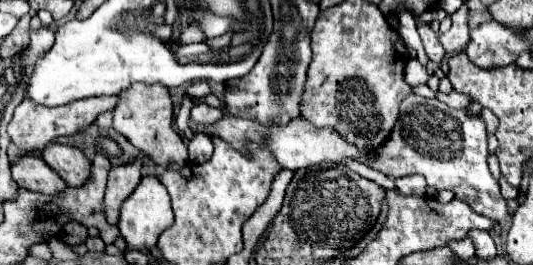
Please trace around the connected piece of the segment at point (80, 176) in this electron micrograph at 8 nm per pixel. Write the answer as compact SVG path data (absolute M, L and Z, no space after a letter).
M49 143L45 149L37 151L39 157L59 173L59 177L69 187L79 187L87 181L89 175L89 159L83 155L81 149L61 143Z

